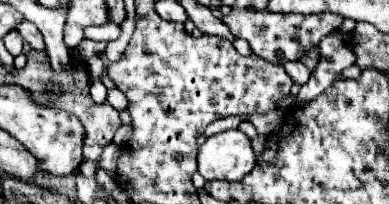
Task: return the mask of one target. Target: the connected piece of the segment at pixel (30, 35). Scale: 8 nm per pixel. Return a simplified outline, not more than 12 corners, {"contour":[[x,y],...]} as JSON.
{"contour":[[22,20],[16,30],[34,50],[44,50],[44,40],[32,22]]}

